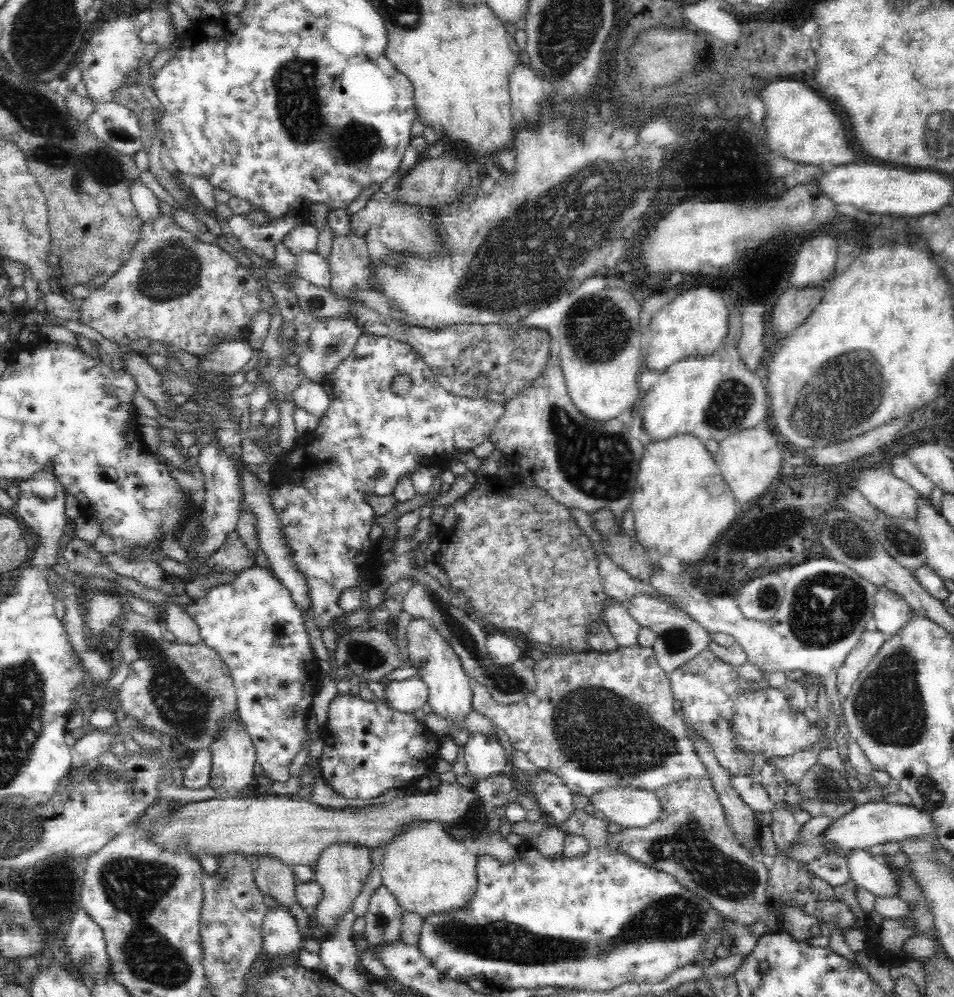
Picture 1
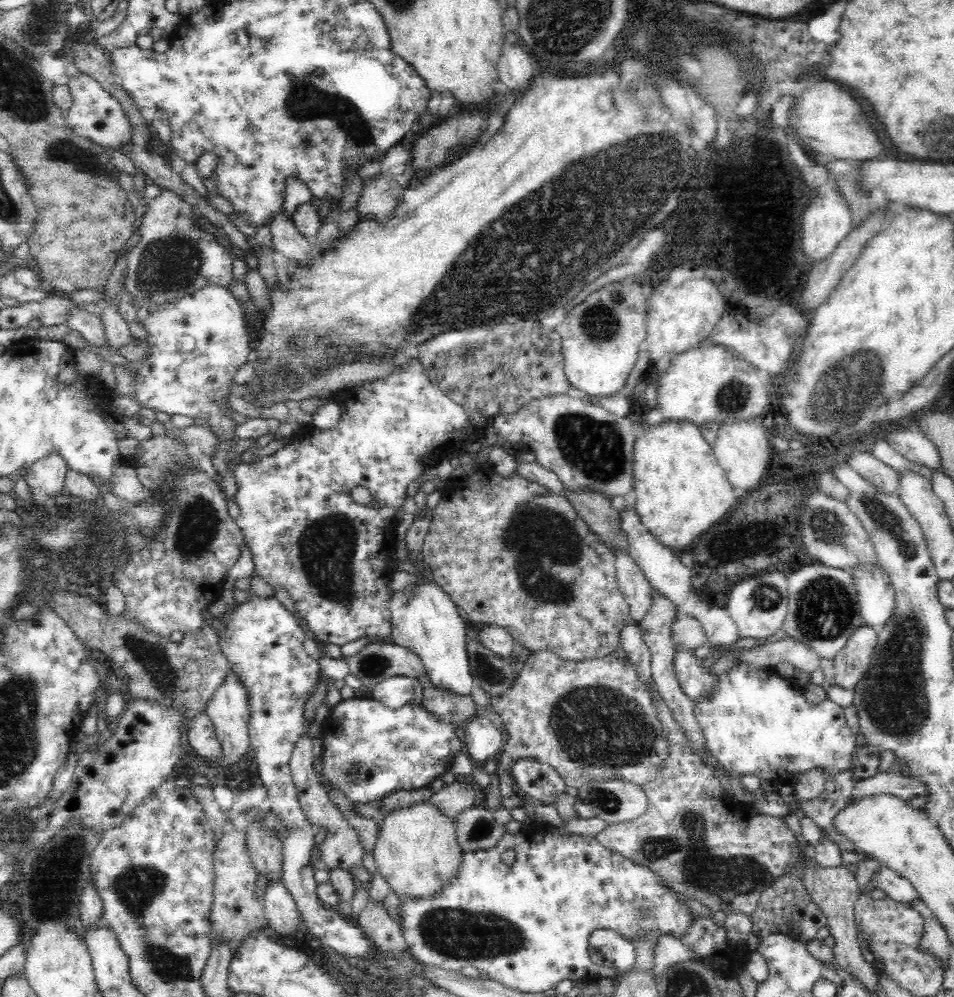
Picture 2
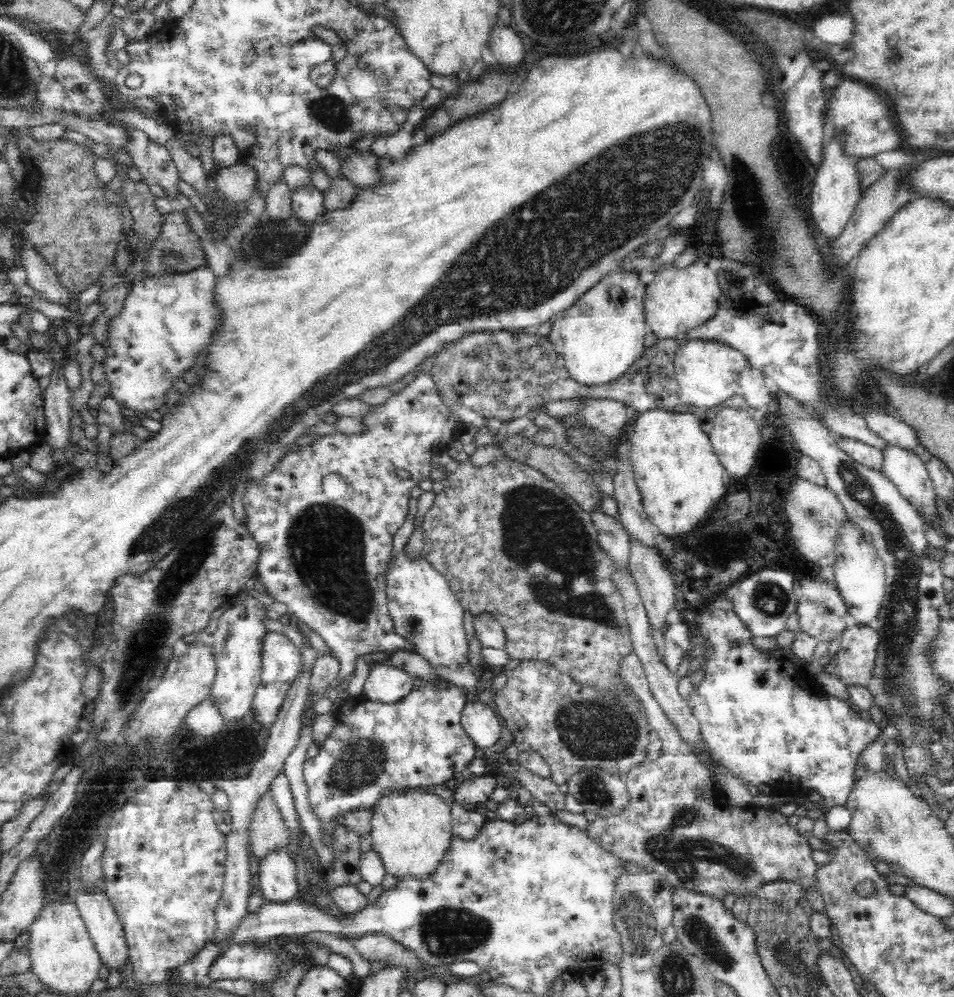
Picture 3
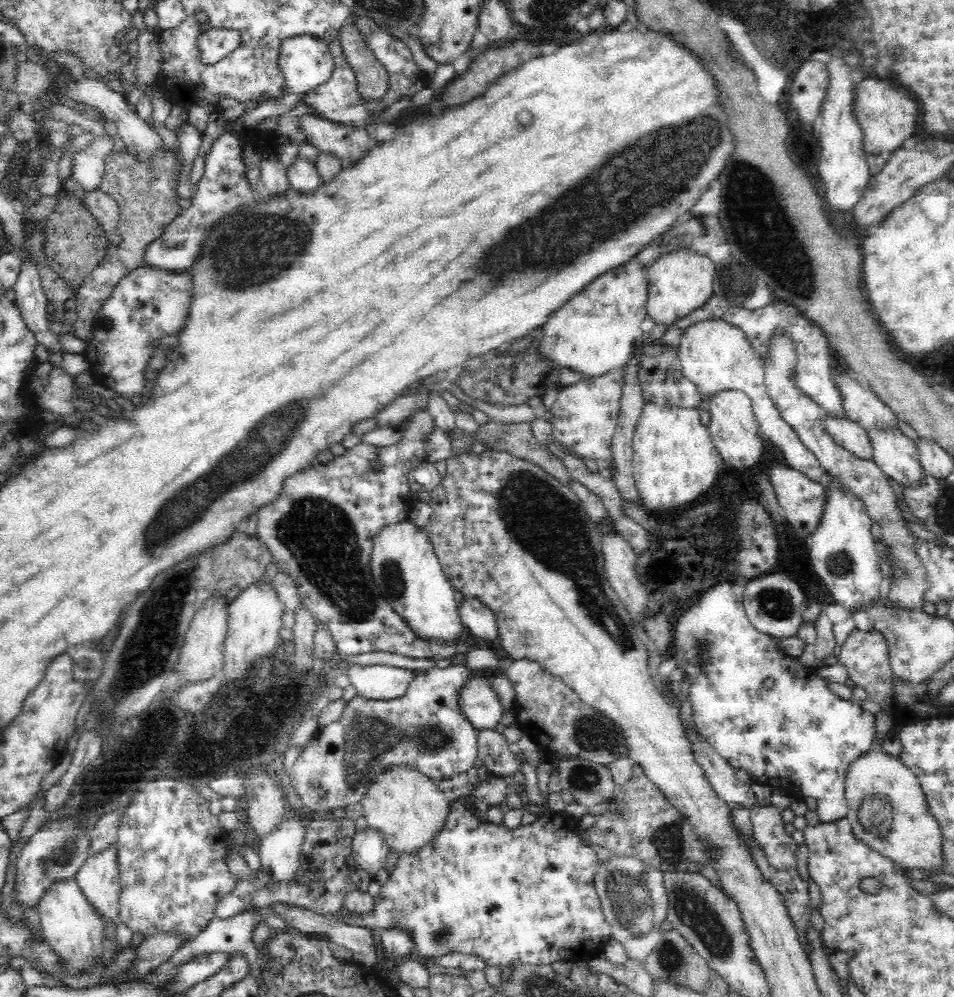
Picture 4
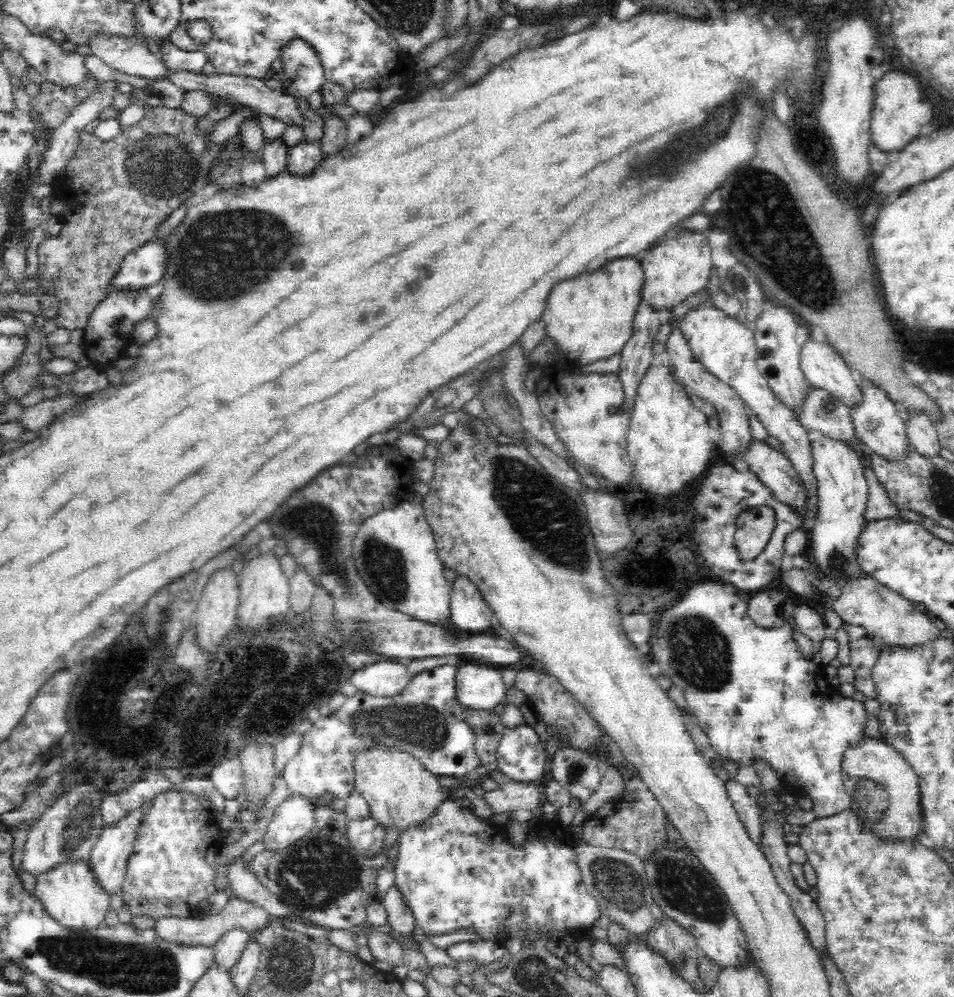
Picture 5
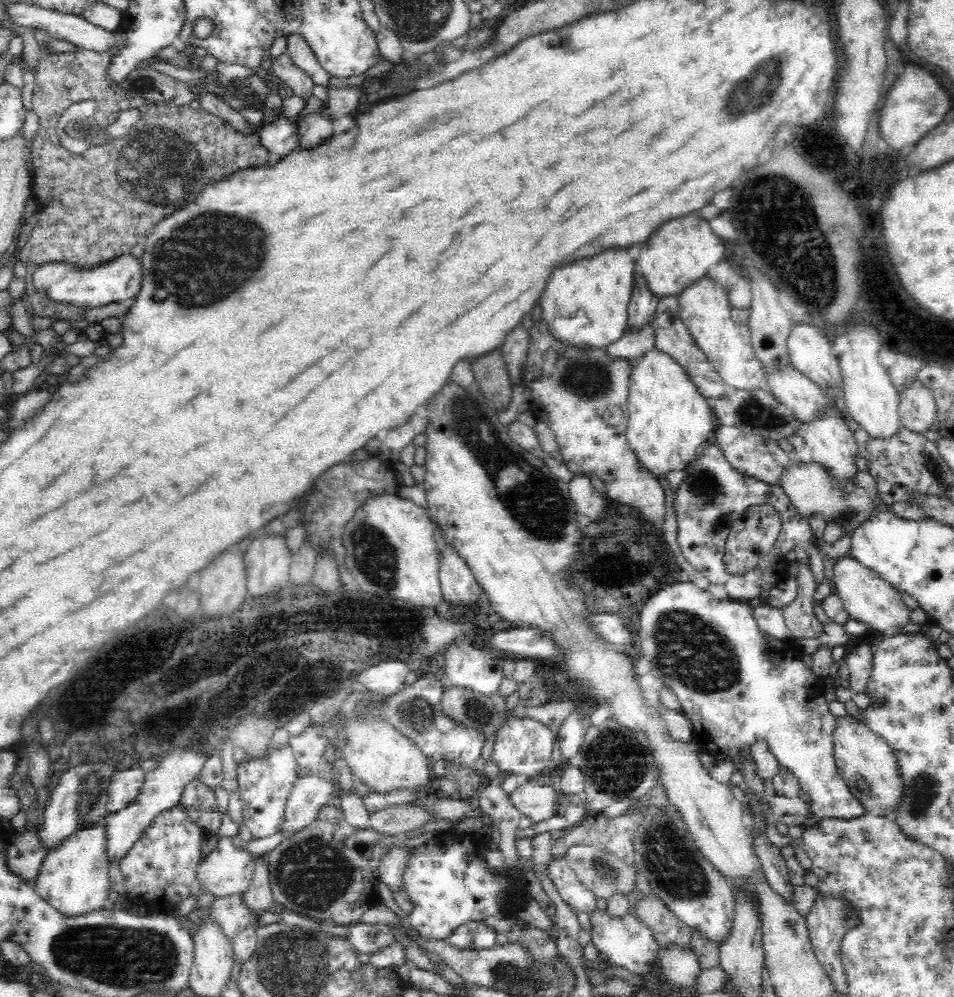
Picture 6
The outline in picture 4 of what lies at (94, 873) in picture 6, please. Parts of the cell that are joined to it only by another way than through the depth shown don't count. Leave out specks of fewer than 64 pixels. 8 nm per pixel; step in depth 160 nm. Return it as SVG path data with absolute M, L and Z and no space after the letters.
M74 877L53 883L40 900L37 910L44 942L63 958L72 977L76 971L91 967L102 956L104 920L88 903Z

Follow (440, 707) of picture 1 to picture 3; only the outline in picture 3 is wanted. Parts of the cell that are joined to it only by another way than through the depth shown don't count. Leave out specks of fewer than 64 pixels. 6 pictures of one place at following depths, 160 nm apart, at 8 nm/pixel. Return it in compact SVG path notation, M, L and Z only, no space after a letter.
M398 554L385 574L385 589L393 629L415 646L415 652L430 666L457 669L469 663L464 607L452 592L447 578L426 559L408 560L404 554Z

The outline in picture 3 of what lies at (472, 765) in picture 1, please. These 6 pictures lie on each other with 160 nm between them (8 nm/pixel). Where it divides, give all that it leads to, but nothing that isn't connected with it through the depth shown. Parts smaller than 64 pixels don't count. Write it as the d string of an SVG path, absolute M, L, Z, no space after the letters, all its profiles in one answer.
M480 700L468 702L461 714L461 725L479 753L498 742L502 724L502 720L498 720L488 708L488 702L480 704Z

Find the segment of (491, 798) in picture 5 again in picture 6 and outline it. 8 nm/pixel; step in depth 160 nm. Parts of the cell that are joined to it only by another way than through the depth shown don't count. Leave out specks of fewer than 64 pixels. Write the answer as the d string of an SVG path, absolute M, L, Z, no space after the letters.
M521 780L520 785L509 796L509 800L522 816L529 817L532 823L549 820L557 815L558 793L552 786L534 786L528 780Z

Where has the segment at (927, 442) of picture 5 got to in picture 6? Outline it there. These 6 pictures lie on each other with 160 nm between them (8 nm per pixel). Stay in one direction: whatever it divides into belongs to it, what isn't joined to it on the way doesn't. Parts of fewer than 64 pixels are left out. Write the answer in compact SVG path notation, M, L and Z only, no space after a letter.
M918 379L908 390L899 394L901 425L918 435L934 430L937 406L930 390L924 389Z

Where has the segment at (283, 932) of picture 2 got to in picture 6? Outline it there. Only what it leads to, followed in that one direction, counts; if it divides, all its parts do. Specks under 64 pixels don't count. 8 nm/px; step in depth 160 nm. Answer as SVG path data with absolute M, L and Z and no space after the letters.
M316 775L297 778L288 796L283 824L279 826L278 834L288 838L310 826L316 820L319 810L338 791L336 784L317 778Z

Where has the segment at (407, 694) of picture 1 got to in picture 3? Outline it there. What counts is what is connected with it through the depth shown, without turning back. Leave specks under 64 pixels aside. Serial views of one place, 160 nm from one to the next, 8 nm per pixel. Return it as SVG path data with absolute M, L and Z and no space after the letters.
M378 665L369 670L362 695L372 702L395 703L414 689L416 683L405 670Z

